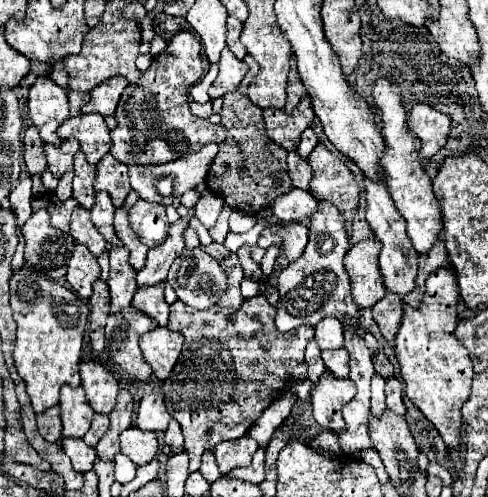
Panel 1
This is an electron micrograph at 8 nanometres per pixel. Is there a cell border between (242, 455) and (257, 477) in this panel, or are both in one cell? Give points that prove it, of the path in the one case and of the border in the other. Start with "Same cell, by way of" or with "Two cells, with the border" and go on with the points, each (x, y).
Two cells, with the border (227, 475), (230, 471), (235, 470), (236, 468), (247, 468), (248, 466), (250, 466), (253, 460), (254, 452), (256, 452), (259, 445)

